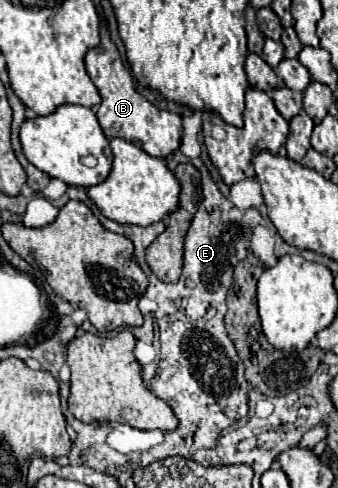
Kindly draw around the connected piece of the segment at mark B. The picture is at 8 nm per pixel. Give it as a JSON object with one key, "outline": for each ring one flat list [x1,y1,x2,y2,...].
{"outline":[[100,25,100,45,92,47,86,53,84,63,86,63,86,71,92,79,92,83,96,85,96,89,102,97,96,117,98,117,100,127,108,139,120,137,124,141,134,143,136,147,140,147,148,155,160,157,160,159,164,159,166,155,174,153,180,147,180,117,170,111,160,111,156,105,146,101,136,91,132,75,124,67,116,45,110,41,108,29,106,29,106,33,102,33,102,25]]}

